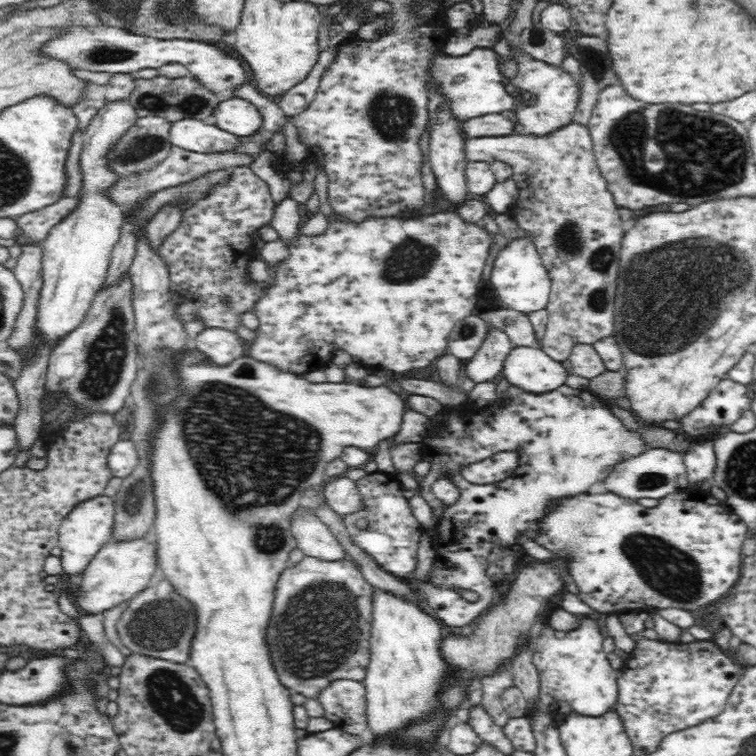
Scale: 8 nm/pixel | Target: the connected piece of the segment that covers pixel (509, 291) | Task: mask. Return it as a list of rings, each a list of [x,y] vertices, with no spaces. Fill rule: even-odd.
[[[518,237],[513,241],[509,241],[504,248],[500,248],[493,263],[494,267],[492,268],[492,276],[490,276],[490,286],[495,289],[494,296],[502,302],[502,306],[506,309],[524,313],[526,316],[530,313],[547,308],[551,294],[551,282],[547,271],[542,265],[542,259],[540,259],[538,251],[534,249],[534,245],[530,243],[530,239]]]

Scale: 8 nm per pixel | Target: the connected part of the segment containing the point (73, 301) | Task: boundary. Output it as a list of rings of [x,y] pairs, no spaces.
[[[127,100],[107,102],[96,113],[96,116],[90,121],[88,130],[84,131],[83,134],[84,144],[80,157],[82,176],[80,194],[82,194],[82,202],[80,202],[78,209],[56,224],[41,244],[43,285],[37,310],[37,329],[52,345],[62,334],[68,334],[70,330],[74,330],[78,326],[78,322],[82,322],[86,310],[90,308],[90,302],[92,302],[94,294],[102,288],[105,277],[109,273],[110,256],[114,244],[120,238],[120,226],[122,226],[122,214],[125,208],[117,206],[103,194],[119,176],[109,170],[107,155],[125,132],[135,126],[135,120],[138,117],[134,107]]]

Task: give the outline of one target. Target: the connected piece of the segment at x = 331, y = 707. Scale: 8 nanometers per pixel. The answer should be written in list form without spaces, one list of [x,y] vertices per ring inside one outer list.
[[[334,680],[314,696],[334,729],[359,736],[368,728],[365,688],[360,681]]]

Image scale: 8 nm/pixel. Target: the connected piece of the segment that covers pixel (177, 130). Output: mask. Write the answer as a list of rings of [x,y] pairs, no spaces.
[[[182,118],[171,123],[169,140],[173,146],[198,153],[218,153],[235,150],[242,138],[221,130],[215,125],[209,126],[197,118]]]

